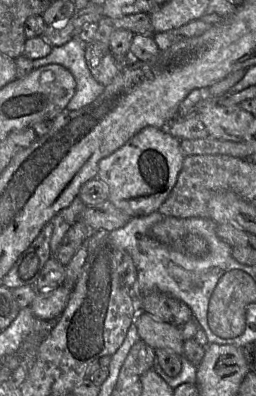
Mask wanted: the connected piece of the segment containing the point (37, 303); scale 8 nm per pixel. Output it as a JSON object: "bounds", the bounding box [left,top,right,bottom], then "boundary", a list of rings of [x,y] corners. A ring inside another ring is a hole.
{"bounds":[30,285,71,322],"boundary":[[[64,285],[37,294],[30,307],[41,321],[55,322],[64,312],[71,290]]]}

